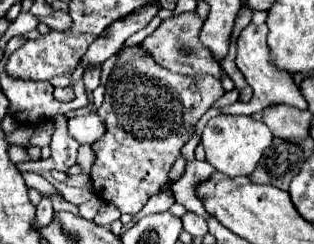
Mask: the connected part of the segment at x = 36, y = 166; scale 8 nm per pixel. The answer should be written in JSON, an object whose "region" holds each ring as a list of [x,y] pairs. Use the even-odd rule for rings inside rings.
{"region":[[[59,122],[55,126],[53,138],[51,138],[51,158],[19,163],[16,167],[21,172],[24,172],[23,169],[25,169],[25,166],[28,168],[26,171],[36,173],[44,170],[63,170],[63,172],[67,172],[67,168],[75,164],[77,150],[79,150],[79,144],[67,134],[67,124],[65,122]]]}

